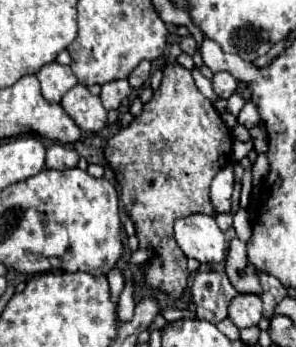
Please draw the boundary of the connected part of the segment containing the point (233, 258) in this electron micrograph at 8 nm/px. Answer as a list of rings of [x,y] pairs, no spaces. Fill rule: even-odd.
[[[238,238],[230,242],[230,250],[226,256],[226,274],[238,292],[254,292],[254,294],[262,292],[256,268],[248,262],[246,244],[240,242]]]

